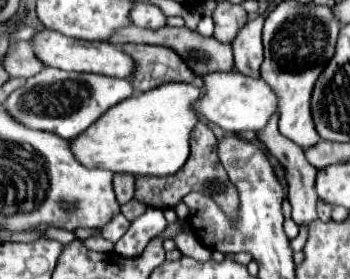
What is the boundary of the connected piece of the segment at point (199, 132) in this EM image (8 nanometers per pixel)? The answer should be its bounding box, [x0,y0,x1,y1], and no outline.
[135,124,239,216]

